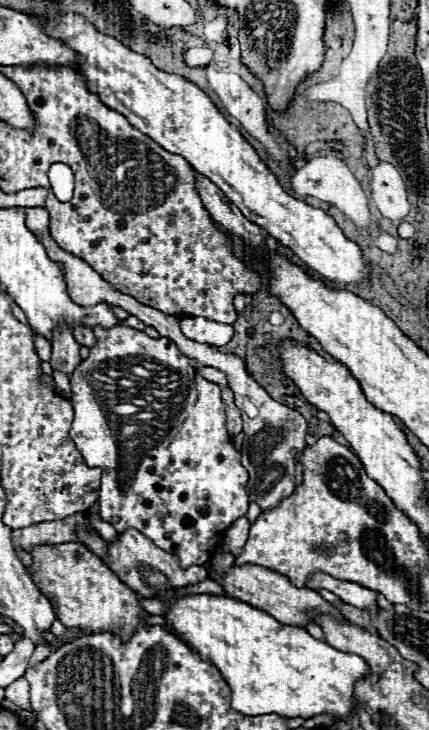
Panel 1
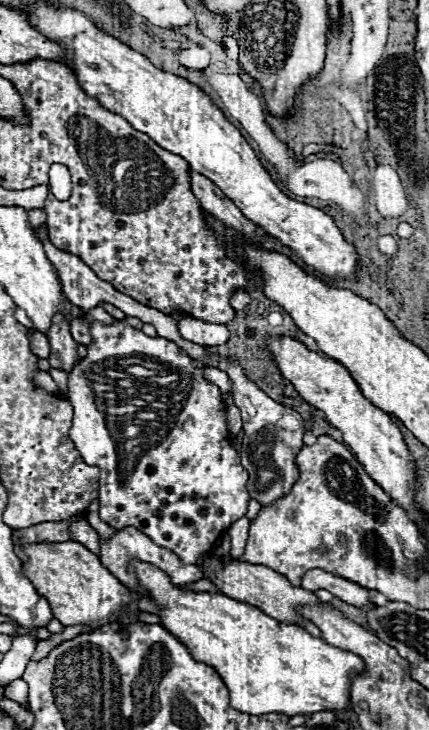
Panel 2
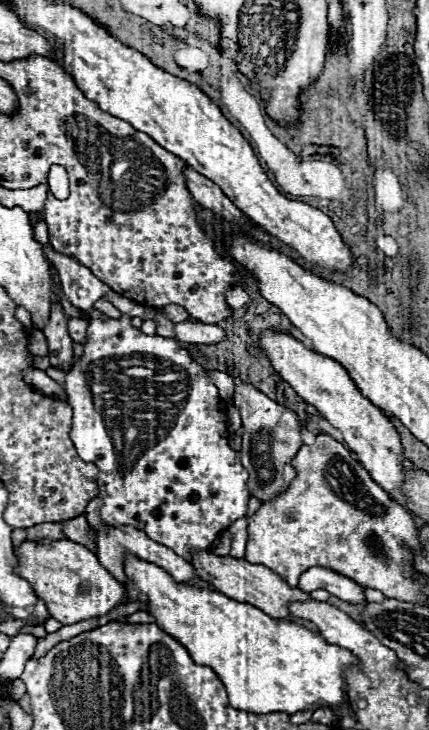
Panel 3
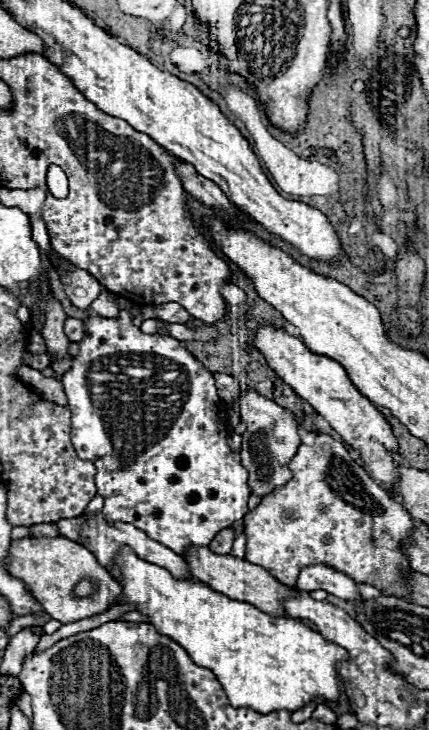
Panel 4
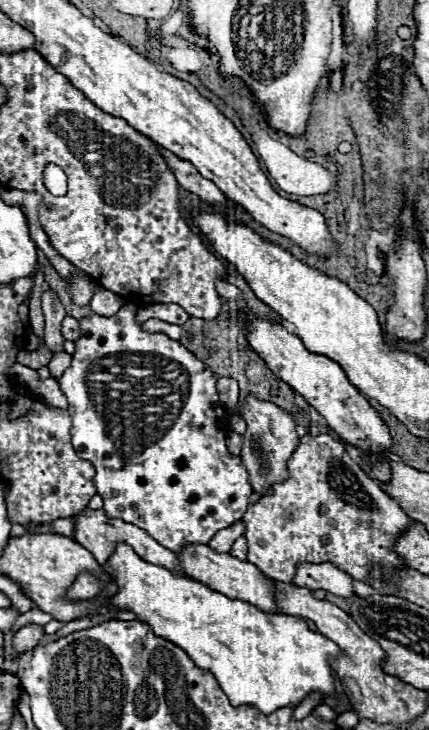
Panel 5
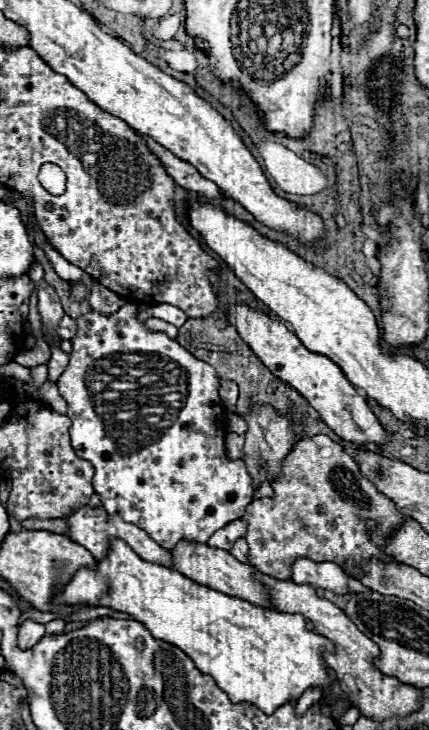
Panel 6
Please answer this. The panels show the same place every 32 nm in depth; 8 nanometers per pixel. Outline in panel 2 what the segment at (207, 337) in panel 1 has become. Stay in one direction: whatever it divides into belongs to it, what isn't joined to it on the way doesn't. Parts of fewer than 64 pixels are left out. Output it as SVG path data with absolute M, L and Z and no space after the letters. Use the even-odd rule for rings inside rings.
M184 318L178 322L178 332L184 340L194 344L206 344L206 346L218 346L224 344L230 336L228 328L222 324L204 322L198 318Z

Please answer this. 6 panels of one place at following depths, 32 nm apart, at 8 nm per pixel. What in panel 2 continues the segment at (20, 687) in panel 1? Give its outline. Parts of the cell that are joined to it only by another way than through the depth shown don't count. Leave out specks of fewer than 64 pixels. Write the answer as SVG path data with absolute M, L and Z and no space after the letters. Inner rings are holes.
M22 678L10 682L10 684L6 686L6 698L14 700L14 702L18 702L18 704L24 704L26 698L28 698L28 684L26 684Z

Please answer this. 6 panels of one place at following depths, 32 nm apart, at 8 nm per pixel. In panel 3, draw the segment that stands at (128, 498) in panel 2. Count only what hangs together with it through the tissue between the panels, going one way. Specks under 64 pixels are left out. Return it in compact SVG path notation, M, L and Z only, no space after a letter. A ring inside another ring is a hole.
M122 314L122 318L110 318L110 320L100 320L100 318L92 318L88 320L88 330L86 330L86 344L82 344L84 354L78 356L72 364L72 368L66 372L66 394L68 394L68 404L72 406L72 430L70 430L70 438L78 450L78 456L84 462L92 462L98 466L100 474L96 478L98 484L98 494L104 500L104 506L100 510L100 518L106 520L108 526L122 526L122 524L130 524L142 532L146 532L154 542L158 544L166 544L166 548L172 548L174 552L178 552L178 556L182 556L184 560L192 558L192 552L198 550L206 550L210 548L210 544L214 542L214 538L226 530L232 522L236 522L238 518L246 516L248 510L248 472L242 468L240 464L240 454L234 452L228 446L228 426L226 426L226 406L222 402L222 398L218 396L218 388L214 386L214 382L210 380L208 372L174 340L174 338L164 338L164 336L148 336L144 332L140 332L138 328L134 328L130 324L130 316ZM122 358L136 358L136 366L144 366L144 368L152 368L156 374L152 374L150 378L134 378L128 376L126 372L122 372L120 360Z

